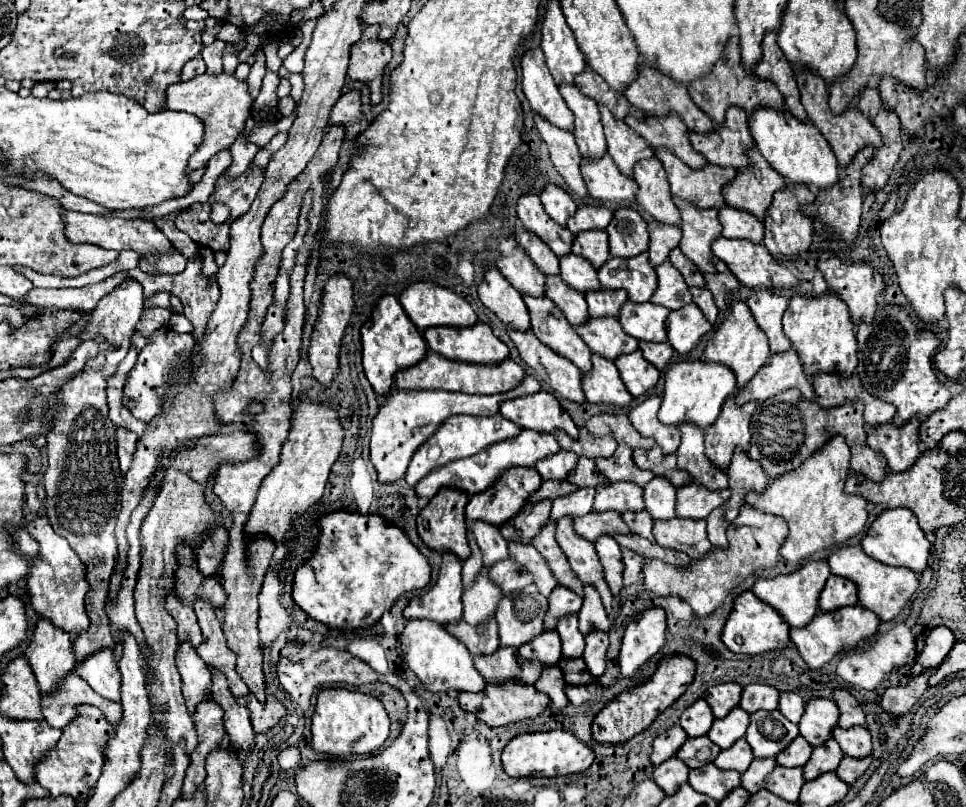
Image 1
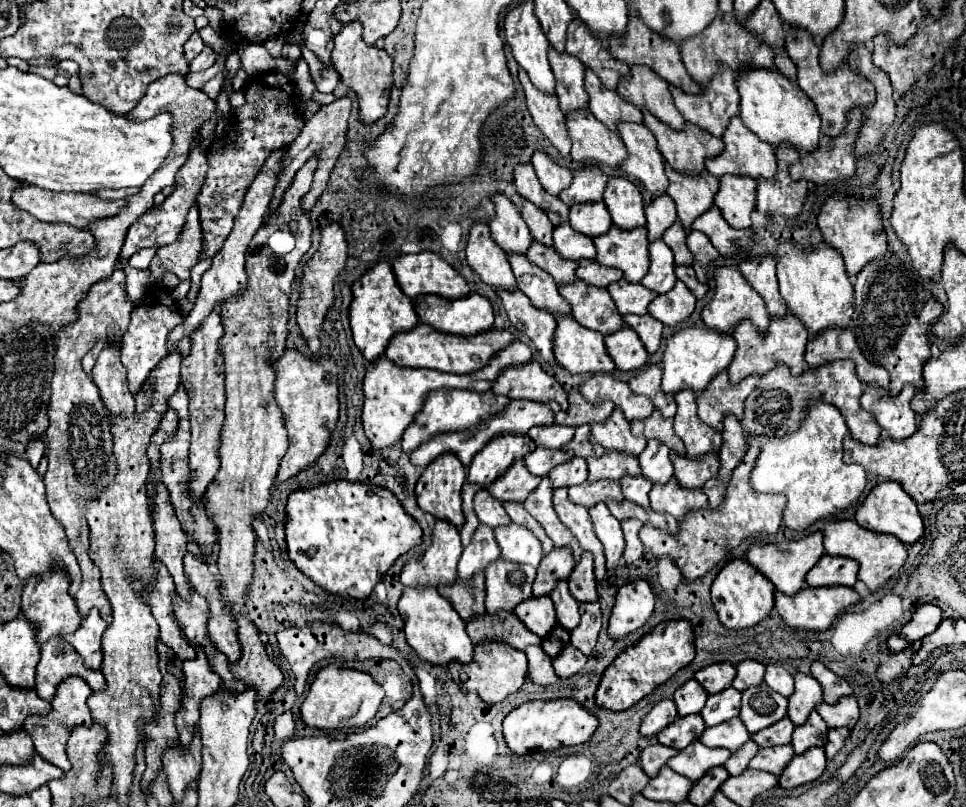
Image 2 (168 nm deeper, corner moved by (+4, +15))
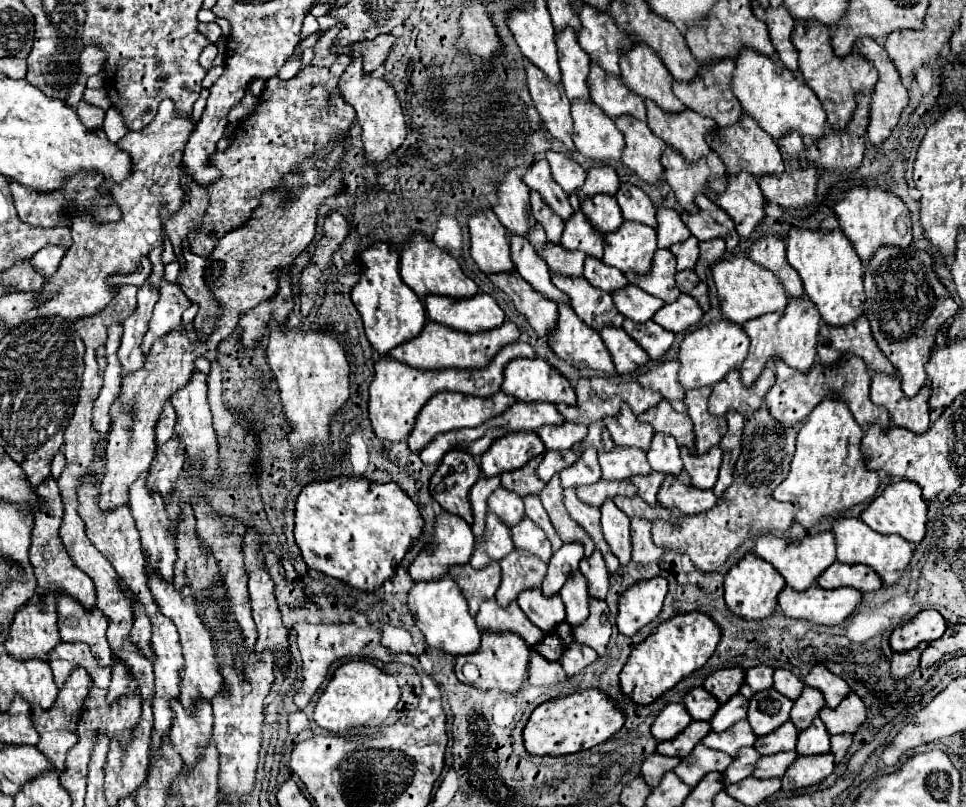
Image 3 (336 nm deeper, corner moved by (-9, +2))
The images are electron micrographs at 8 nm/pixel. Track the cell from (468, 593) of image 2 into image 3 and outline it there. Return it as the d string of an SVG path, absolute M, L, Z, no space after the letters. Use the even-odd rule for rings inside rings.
M491 562L489 566L477 570L471 564L453 566L449 570L453 580L461 586L467 602L469 602L469 614L475 616L479 612L481 602L495 598L495 592L501 582L501 568L499 562Z

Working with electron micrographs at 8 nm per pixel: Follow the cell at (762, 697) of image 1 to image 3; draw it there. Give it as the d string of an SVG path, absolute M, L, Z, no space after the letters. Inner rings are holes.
M759 664L759 666L753 666L753 668L745 670L745 680L743 680L739 692L745 698L751 698L753 694L769 688L771 684L773 684L773 668L765 666L765 664Z

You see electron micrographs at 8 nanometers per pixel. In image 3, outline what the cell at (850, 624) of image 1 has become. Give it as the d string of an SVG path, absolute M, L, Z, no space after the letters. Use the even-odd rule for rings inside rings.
M785 586L777 598L785 616L805 618L817 624L841 624L861 602L861 592L855 588L825 590L811 586L807 590L793 590Z

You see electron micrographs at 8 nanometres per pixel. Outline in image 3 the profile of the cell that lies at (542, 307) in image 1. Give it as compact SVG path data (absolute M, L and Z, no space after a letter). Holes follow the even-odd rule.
M511 234L509 242L511 242L511 260L515 264L515 270L543 296L557 302L569 302L569 298L565 298L565 294L553 286L545 260L533 250L529 240L525 236Z

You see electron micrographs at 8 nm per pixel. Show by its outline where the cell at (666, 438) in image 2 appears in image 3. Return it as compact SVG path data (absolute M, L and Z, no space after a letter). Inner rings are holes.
M663 398L657 406L645 410L641 416L637 416L641 422L647 422L655 428L655 432L671 434L681 446L687 446L689 452L695 452L695 434L693 434L693 422L687 414L679 414L671 408L671 404Z

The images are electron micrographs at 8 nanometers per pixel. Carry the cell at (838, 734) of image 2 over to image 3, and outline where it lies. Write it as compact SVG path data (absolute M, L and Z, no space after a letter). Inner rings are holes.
M837 734L837 736L831 736L831 754L835 756L835 762L843 762L849 746L853 742L853 736L851 734Z

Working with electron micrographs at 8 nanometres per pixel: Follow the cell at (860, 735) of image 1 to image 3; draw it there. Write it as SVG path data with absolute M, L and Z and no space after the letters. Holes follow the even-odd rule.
M851 692L845 696L845 700L837 708L823 708L819 712L819 718L823 720L829 734L855 734L859 726L865 722L865 704L863 700Z

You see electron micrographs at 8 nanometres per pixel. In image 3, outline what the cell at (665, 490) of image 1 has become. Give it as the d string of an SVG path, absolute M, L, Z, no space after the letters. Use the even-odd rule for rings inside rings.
M655 432L651 446L647 450L647 460L653 470L663 472L663 474L679 474L683 470L679 446L669 434Z

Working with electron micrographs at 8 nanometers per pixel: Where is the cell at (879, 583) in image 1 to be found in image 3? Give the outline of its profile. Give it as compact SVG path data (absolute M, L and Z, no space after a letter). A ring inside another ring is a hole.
M839 518L833 522L833 534L837 540L837 560L845 564L867 564L871 566L885 586L895 584L901 576L901 572L907 568L911 556L913 556L913 546L905 542L905 538L897 536L883 536L875 530L871 530L865 522L859 518Z

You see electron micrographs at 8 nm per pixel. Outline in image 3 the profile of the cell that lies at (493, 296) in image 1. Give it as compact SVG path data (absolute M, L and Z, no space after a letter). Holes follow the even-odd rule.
M485 208L473 214L467 222L471 234L471 256L479 268L491 272L511 272L513 262L509 256L507 230L501 226L493 210Z

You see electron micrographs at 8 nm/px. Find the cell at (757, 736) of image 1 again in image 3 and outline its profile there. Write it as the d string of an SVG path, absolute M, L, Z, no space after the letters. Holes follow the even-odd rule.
M761 690L749 700L749 724L757 736L765 736L777 726L789 720L789 710L793 708L793 700L785 698L777 690Z

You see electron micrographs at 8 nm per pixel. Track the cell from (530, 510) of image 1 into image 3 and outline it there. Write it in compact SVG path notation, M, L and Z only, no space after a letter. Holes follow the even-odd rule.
M545 452L539 454L537 458L529 460L529 462L527 462L525 466L521 466L521 468L501 474L501 486L505 486L505 488L511 490L511 492L517 492L519 496L539 494L539 492L545 488L545 482L537 478L535 470L537 470L537 466L541 464L543 456L545 456Z

